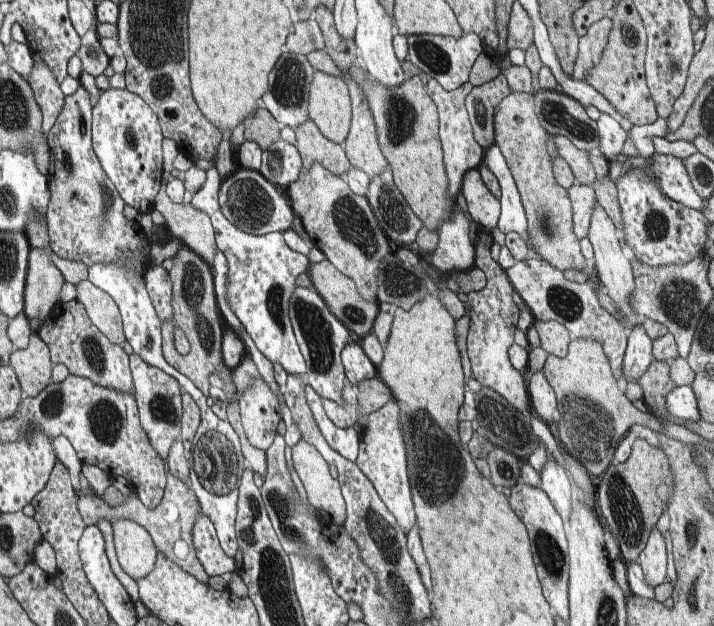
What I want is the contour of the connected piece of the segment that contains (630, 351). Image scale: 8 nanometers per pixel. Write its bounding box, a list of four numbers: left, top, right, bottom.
[622,325,653,382]

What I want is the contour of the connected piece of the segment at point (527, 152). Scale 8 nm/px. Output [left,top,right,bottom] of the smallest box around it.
[495,92,618,316]

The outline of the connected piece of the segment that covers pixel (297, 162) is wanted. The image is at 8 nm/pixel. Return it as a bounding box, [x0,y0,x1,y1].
[260,138,303,190]

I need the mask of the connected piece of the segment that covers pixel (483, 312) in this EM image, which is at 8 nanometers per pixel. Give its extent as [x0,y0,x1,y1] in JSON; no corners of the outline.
[464,236,531,410]

